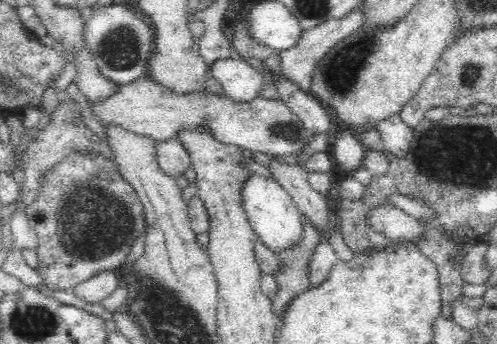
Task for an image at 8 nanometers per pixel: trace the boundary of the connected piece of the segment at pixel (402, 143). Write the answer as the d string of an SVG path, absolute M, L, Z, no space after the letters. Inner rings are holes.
M399 114L390 116L387 120L382 120L382 122L378 122L375 128L382 135L382 141L384 141L386 150L390 151L396 157L406 157L413 140L414 129L404 124Z

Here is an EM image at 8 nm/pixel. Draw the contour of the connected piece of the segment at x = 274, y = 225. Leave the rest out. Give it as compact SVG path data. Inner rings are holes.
M255 173L242 187L242 205L250 221L256 238L262 241L270 250L290 250L295 247L303 237L302 216L295 206L290 194L275 179L257 176Z

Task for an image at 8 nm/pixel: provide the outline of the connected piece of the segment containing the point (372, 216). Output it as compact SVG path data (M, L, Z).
M393 205L380 206L368 212L368 223L374 231L390 240L416 242L424 231L421 222Z

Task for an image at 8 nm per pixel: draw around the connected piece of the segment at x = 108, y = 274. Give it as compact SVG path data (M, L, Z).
M112 270L98 272L74 288L75 295L94 307L110 296L118 286L118 276Z

